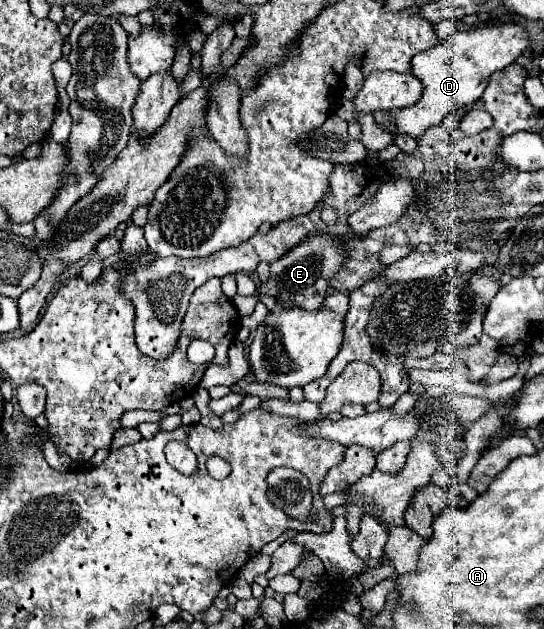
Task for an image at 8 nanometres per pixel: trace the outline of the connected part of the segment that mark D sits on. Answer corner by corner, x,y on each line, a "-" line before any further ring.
490,25
484,29
456,31
452,37
440,41
440,45
418,53
412,59
414,77
424,83
424,93
418,103
392,111
392,119
396,123
398,133
406,133
410,137
422,135
428,127
438,125
450,111
470,105
480,99
484,93
488,79
494,71
504,69
514,63
528,49
528,33
520,25

